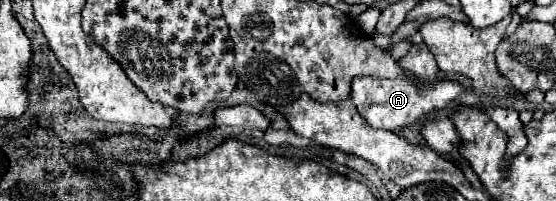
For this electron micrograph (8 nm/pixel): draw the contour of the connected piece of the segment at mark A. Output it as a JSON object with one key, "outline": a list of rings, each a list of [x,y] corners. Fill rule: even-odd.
{"outline":[[[414,44],[408,50],[408,54],[402,60],[398,60],[398,66],[404,72],[410,72],[412,76],[398,76],[398,78],[358,76],[352,82],[352,102],[372,128],[384,128],[384,130],[408,128],[414,122],[422,120],[424,116],[456,102],[464,90],[460,82],[440,78],[434,54],[430,54],[426,44]]]}

